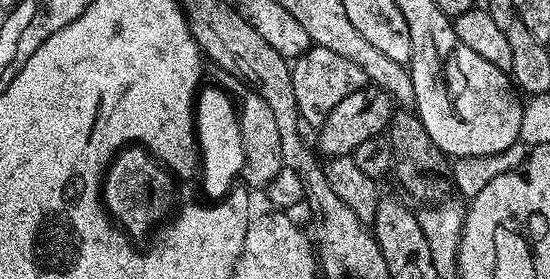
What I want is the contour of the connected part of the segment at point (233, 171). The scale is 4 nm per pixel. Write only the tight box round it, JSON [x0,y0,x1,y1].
[194,85,245,200]

